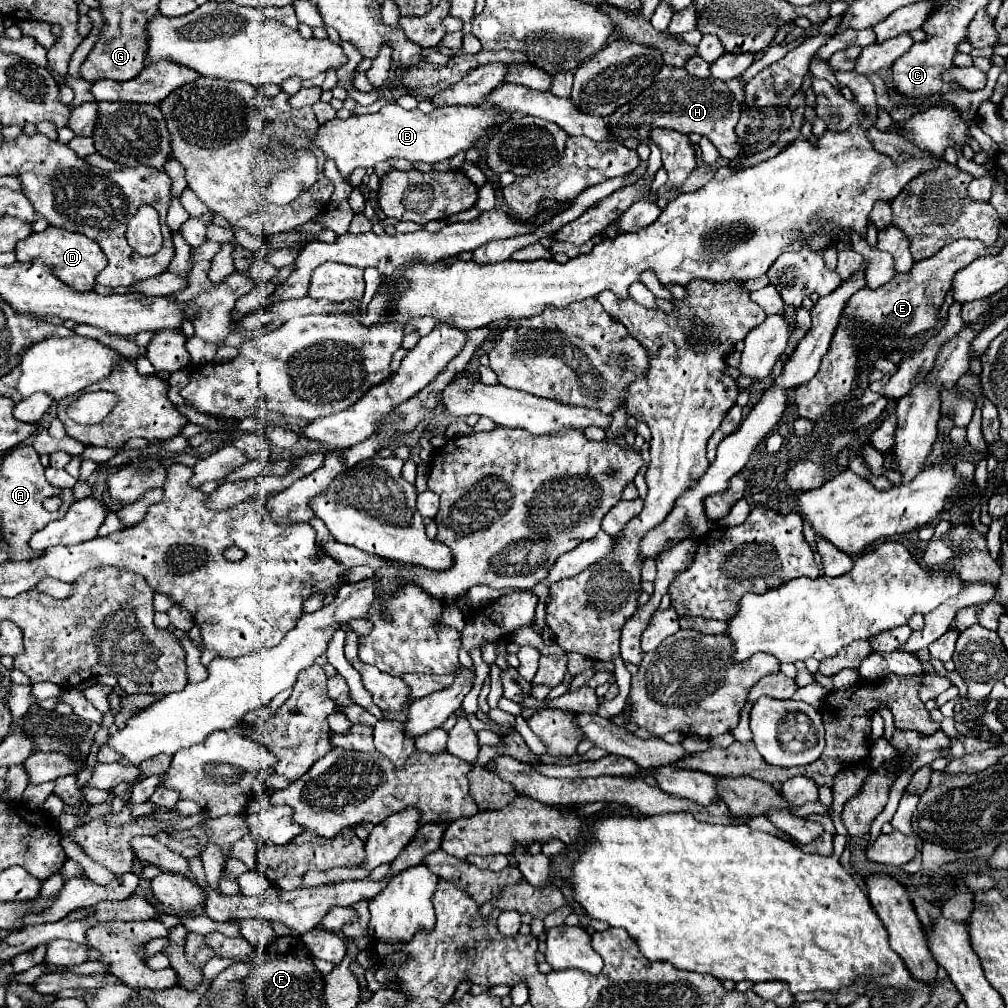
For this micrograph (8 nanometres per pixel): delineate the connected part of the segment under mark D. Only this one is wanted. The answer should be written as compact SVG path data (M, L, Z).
M48 227L42 233L32 233L30 237L18 241L16 245L16 259L26 263L32 261L34 257L42 257L46 265L52 267L52 273L66 285L70 285L76 291L90 291L96 283L98 273L106 267L106 255L94 243L92 239L80 235L80 233L70 233L58 227Z

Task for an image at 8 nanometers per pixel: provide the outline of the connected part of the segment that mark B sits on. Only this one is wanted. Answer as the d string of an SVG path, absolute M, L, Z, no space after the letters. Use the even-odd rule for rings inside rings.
M398 103L382 107L374 115L352 115L350 119L332 119L318 127L310 143L320 149L326 159L332 159L338 171L348 177L356 167L374 167L376 163L390 159L408 159L434 163L446 157L454 157L458 151L466 151L484 137L484 131L492 125L504 121L504 115L498 111L484 111L480 107L462 107L462 105L444 105L438 107L432 115L420 113L420 109L406 111Z

